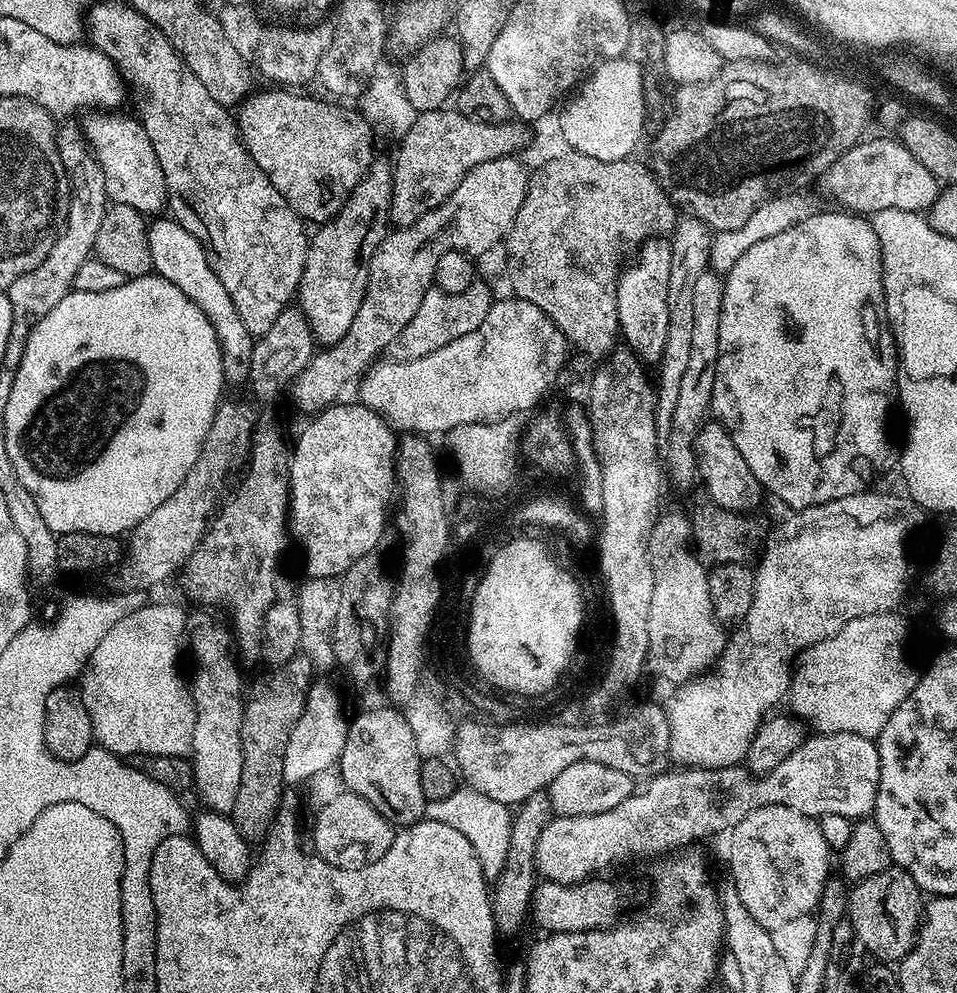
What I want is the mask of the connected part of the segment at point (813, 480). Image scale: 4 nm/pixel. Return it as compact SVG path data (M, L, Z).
M836 210L836 211L838 211L838 212L816 212L816 211L813 211L813 212L812 212L812 213L811 213L811 214L809 214L809 215L808 215L808 217L807 217L807 218L806 218L806 219L805 219L805 220L800 220L800 221L798 221L798 222L797 222L797 223L796 223L796 224L795 224L795 225L794 225L794 226L790 226L790 227L789 227L789 228L787 228L787 229L786 229L786 230L782 230L782 234L774 234L774 238L766 238L766 239L765 239L765 240L763 240L763 241L762 241L762 242L758 242L758 243L757 243L757 244L755 244L755 245L754 245L754 246L750 246L750 250L746 250L746 254L742 254L742 258L738 258L738 259L737 259L737 260L735 260L735 261L734 261L734 263L732 263L732 268L731 268L731 269L730 269L730 270L729 270L729 272L727 272L727 274L726 274L726 275L725 275L725 276L724 276L724 297L723 297L723 298L722 298L722 322L718 322L718 362L717 362L717 363L716 363L716 373L715 373L715 374L714 374L714 394L713 394L713 395L712 395L712 403L711 403L711 405L710 405L710 408L711 408L711 411L712 411L712 412L713 412L713 413L714 413L714 416L715 416L715 412L716 412L716 416L715 416L715 419L716 419L716 420L717 420L717 421L719 421L719 423L721 423L721 424L723 424L723 425L724 425L724 429L725 429L725 430L726 430L726 431L728 431L728 433L729 433L729 434L730 434L730 438L734 438L734 446L738 446L738 450L742 450L742 458L746 458L746 466L750 466L750 470L751 470L751 471L752 471L752 472L753 472L753 474L754 474L754 475L755 475L755 476L756 476L756 477L757 477L757 478L759 478L759 480L760 480L760 483L761 483L761 485L763 485L763 487L764 487L764 488L765 488L765 489L767 489L767 491L768 491L768 488L769 488L769 490L770 490L770 491L772 491L772 492L773 492L773 494L774 494L774 495L776 495L776 496L777 496L777 498L778 498L778 499L780 499L780 500L781 500L781 502L782 502L782 503L784 503L784 504L789 504L789 506L790 506L790 507L789 507L789 509L792 509L792 510L801 510L801 509L804 509L804 508L808 508L808 507L814 507L814 506L818 506L818 505L819 505L819 504L824 504L824 503L828 503L828 502L834 502L834 500L835 500L835 499L840 499L840 498L846 498L846 496L847 496L847 495L856 495L856 494L858 494L858 493L859 493L859 492L867 492L867 491L869 491L869 489L871 489L871 488L872 488L872 487L873 487L873 485L875 485L875 484L872 484L872 483L874 483L874 482L875 482L875 480L876 480L876 479L878 479L878 478L879 478L879 476L880 476L880 475L882 475L882 474L883 474L883 472L884 472L884 467L886 467L886 466L887 466L887 464L888 464L888 459L890 459L890 458L891 458L891 456L892 456L892 444L891 444L891 442L890 442L890 441L888 441L888 415L890 415L890 414L891 414L891 412L892 412L892 400L893 400L893 404L894 404L894 397L895 397L895 396L896 396L896 395L897 395L897 392L898 392L898 349L897 349L897 346L896 346L896 340L895 340L895 339L894 339L894 338L893 338L893 336L892 336L892 329L891 329L891 328L889 328L889 327L888 327L888 315L886 315L886 314L885 314L885 312L884 312L884 259L883 259L883 258L882 258L882 250L881 250L881 249L880 249L880 243L879 243L879 242L878 242L878 234L874 234L874 230L873 230L873 229L872 229L872 225L871 225L871 223L869 223L869 221L868 221L868 220L867 220L867 219L865 219L865 217L864 217L864 216L863 216L863 215L860 215L860 214L853 214L853 213L851 213L851 212L849 212L849 211L847 211L847 210Z

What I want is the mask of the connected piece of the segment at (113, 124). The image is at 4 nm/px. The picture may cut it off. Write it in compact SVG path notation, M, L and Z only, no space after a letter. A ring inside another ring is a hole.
M96 110L82 120L83 136L104 175L105 194L114 204L134 206L134 210L145 214L163 213L160 211L165 211L168 187L162 166L158 166L158 154L154 154L154 146L150 146L150 138L146 138L146 130L139 119L114 115L118 114Z

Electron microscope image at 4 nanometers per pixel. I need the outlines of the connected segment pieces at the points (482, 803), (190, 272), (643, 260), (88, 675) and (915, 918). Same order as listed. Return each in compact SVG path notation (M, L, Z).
M460 786L449 798L429 801L425 805L425 817L452 826L460 834L464 834L479 856L485 877L490 880L499 879L501 870L508 861L512 837L513 813L506 804L496 802L469 786Z
M164 218L153 219L148 225L150 258L155 275L166 278L166 282L174 282L174 286L178 286L178 290L182 290L182 294L186 294L186 298L190 298L190 302L194 302L194 306L198 306L198 310L202 310L202 314L206 314L206 318L210 318L210 322L214 326L214 334L218 336L220 343L224 379L229 385L240 383L243 385L248 378L250 353L254 343L253 334L250 330L246 330L246 322L242 322L242 318L238 318L238 310L234 310L234 302L231 301L230 294L226 294L226 286L222 286L218 274L214 274L206 250L198 242L198 238L194 238L194 234L190 234L190 230L186 230L176 219L160 219Z
M653 238L651 240L645 240L639 245L638 253L640 257L637 258L636 264L632 264L623 269L620 273L620 280L616 283L616 312L620 315L620 336L628 342L627 347L631 351L635 352L640 357L641 361L648 366L656 366L660 363L662 358L663 350L666 348L666 336L667 330L669 329L669 315L667 314L667 286L669 285L670 277L670 260L671 260L671 243L664 238Z
M149 602L142 610L134 610L134 614L126 614L122 622L117 622L109 632L94 646L94 654L90 654L88 666L82 673L82 687L80 693L86 702L86 710L90 714L92 723L92 734L95 743L99 747L115 752L121 758L131 758L133 756L182 756L187 757L192 750L194 742L194 718L196 717L196 707L192 704L192 693L190 691L189 681L186 676L180 673L180 639L186 636L186 616L176 604L156 604Z
M890 867L874 878L866 878L855 885L856 888L846 900L846 920L852 925L855 939L865 953L887 965L895 965L904 960L920 935L920 926L926 907L925 893L910 878L906 870Z

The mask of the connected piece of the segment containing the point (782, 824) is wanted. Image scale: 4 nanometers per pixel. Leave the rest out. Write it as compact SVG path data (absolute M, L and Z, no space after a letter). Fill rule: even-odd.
M768 805L753 810L742 822L727 833L728 868L732 871L730 881L738 890L743 904L769 930L793 922L817 911L824 897L828 880L828 855L830 849L822 838L819 819L799 813L786 805Z

